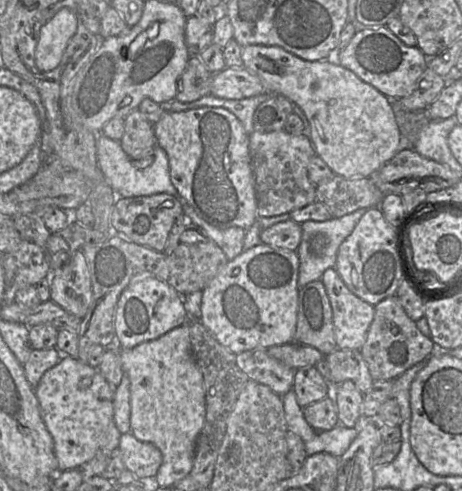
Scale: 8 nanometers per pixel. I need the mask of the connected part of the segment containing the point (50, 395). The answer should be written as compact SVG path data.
M63 354L34 387L42 419L54 441L58 471L83 467L98 450L110 425L113 386L104 376L76 356Z

